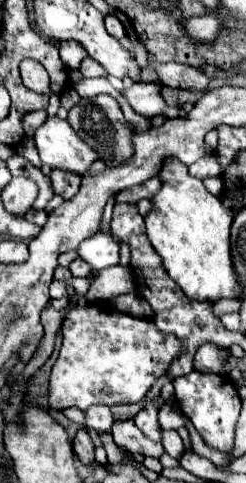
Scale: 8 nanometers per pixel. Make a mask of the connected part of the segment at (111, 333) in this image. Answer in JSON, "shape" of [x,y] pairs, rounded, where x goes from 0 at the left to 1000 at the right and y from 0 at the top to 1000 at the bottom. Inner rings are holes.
{"shape":[[[411,627],[313,631],[256,665],[256,714],[199,785],[199,843],[232,851],[321,843],[346,851],[370,839],[557,834],[728,731],[744,731],[744,714],[711,698],[663,698],[614,673],[614,660],[435,644]]]}

